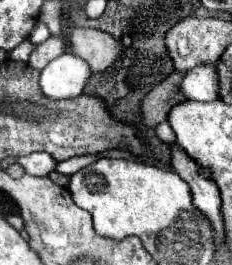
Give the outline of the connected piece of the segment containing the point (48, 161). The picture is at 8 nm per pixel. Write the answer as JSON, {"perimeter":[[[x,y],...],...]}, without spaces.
{"perimeter":[[[44,152],[20,156],[20,158],[18,158],[18,164],[24,168],[26,174],[32,174],[32,176],[48,176],[48,174],[56,168],[54,158],[50,158],[50,156],[44,154]]]}

